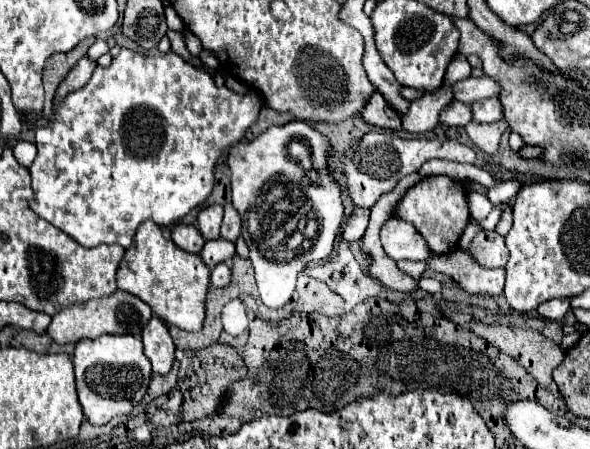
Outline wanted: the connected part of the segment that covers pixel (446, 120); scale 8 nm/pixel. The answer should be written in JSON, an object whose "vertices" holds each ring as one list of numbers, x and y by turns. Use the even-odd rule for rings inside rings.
{"vertices":[[452,100,442,112,440,112,440,122,446,126,466,126,470,122,470,106,468,104,458,104]]}

